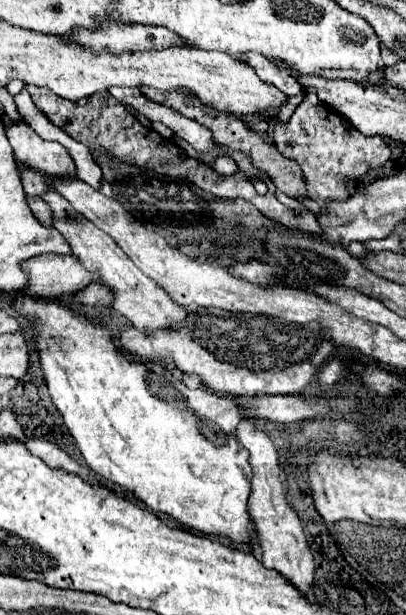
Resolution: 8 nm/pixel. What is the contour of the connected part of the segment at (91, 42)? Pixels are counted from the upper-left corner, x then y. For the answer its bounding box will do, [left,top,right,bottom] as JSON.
[72,25,178,53]

